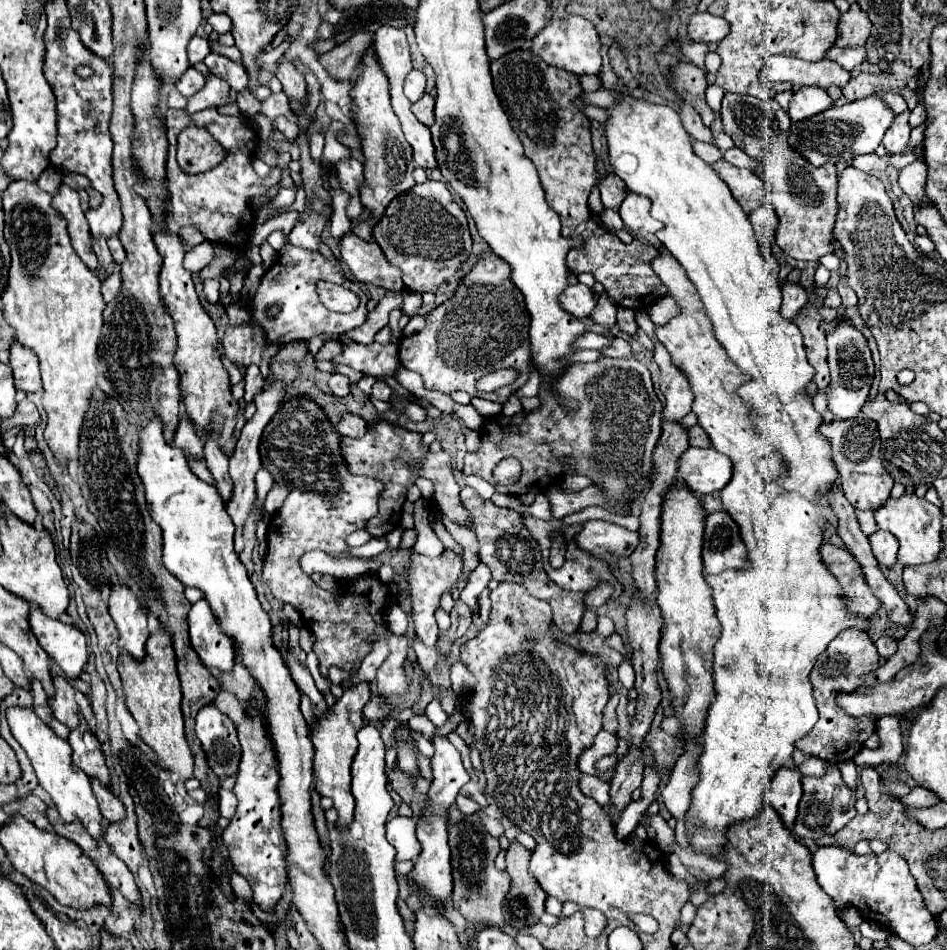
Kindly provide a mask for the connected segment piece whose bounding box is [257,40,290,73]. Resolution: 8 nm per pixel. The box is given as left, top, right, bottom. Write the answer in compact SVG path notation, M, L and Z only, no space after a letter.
M285 40L276 48L268 45L265 51L257 58L259 65L264 66L266 70L275 73L277 61L290 46L290 42Z

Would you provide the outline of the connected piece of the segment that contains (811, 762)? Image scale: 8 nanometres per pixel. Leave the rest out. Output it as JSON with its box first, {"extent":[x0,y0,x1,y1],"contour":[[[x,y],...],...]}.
{"extent":[800,757,826,777],"contour":[[[808,757],[800,765],[800,773],[804,777],[822,777],[824,771],[826,771],[826,763],[822,759],[816,759],[816,757]]]}

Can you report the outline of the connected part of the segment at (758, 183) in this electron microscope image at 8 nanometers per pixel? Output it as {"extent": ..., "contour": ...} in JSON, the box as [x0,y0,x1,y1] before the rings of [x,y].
{"extent":[710,159,766,213],"contour":[[[720,159],[716,163],[710,165],[716,175],[730,187],[734,199],[738,201],[738,205],[750,213],[754,211],[762,201],[766,201],[766,183],[752,171],[748,169],[738,169],[732,167],[728,161]]]}

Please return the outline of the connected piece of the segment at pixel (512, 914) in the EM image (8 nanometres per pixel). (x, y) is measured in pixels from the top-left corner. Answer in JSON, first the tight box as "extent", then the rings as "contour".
{"extent":[504,843,546,931],"contour":[[[510,843],[506,853],[506,871],[512,879],[512,887],[504,899],[504,921],[520,931],[526,931],[540,921],[546,901],[546,893],[528,871],[528,859],[528,849],[520,843]]]}

